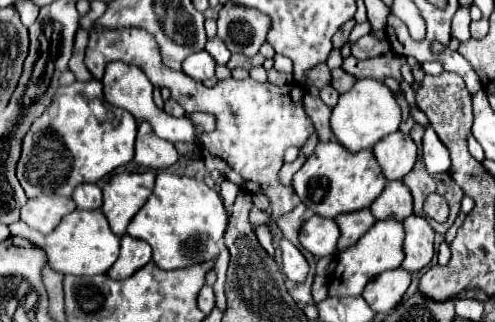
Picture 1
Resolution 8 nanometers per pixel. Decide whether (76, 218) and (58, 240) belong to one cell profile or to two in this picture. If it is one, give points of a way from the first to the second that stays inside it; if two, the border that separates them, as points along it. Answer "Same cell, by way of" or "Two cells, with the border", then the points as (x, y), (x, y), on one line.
Same cell, by way of (67, 229)

